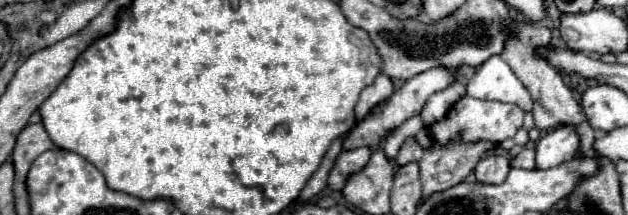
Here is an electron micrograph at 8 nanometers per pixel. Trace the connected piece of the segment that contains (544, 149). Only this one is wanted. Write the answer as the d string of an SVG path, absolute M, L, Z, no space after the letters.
M557 127L545 133L535 145L535 169L551 169L569 161L579 149L579 135L571 127Z

